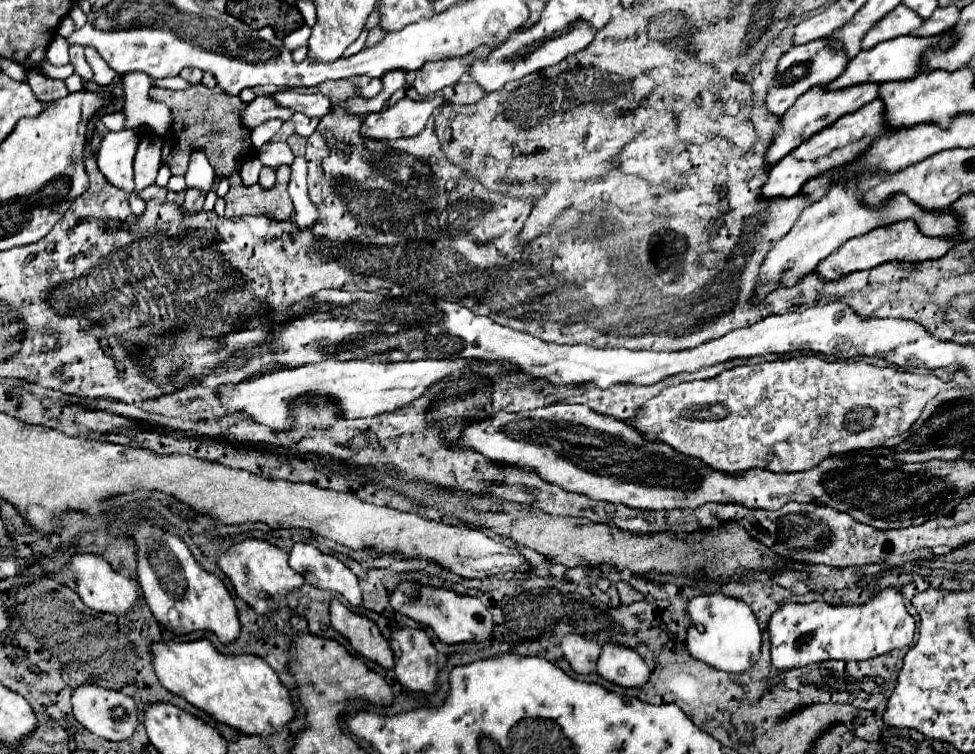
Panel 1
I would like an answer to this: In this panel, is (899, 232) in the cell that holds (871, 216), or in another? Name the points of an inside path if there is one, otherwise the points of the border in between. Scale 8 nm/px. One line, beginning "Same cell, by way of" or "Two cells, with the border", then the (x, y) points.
Two cells, with the border (832, 254), (846, 241), (854, 237), (861, 237), (874, 229), (904, 221), (913, 221), (924, 235), (954, 239)

